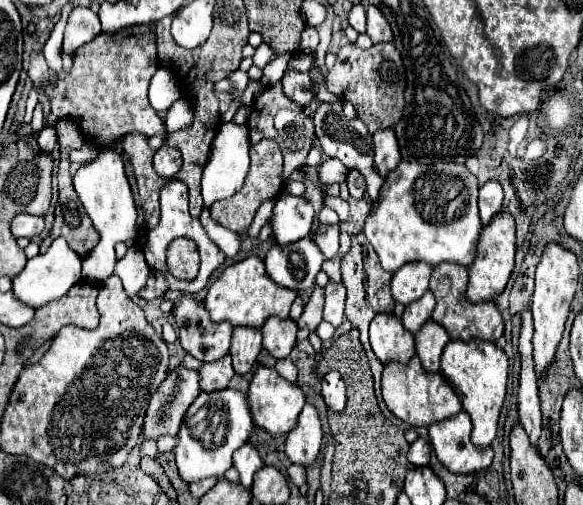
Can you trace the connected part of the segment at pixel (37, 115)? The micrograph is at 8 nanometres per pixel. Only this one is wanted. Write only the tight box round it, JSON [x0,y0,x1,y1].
[31,102,45,136]

